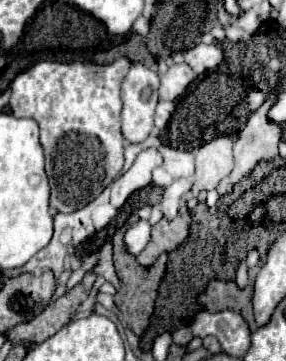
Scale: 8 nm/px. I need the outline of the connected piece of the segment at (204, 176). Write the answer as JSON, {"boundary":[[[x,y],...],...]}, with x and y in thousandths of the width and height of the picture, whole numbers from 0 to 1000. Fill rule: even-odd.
{"boundary":[[[766,377],[682,416],[682,537],[745,526],[815,471],[815,388]]]}

